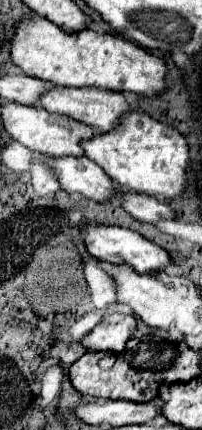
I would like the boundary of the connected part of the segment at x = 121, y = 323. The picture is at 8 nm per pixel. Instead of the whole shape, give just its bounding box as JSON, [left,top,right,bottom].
[82,314,136,354]

